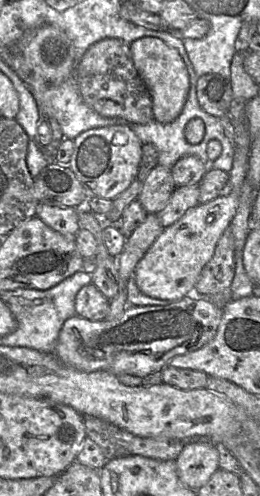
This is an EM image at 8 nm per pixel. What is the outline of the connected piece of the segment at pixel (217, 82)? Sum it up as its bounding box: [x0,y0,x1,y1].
[197,74,234,118]

